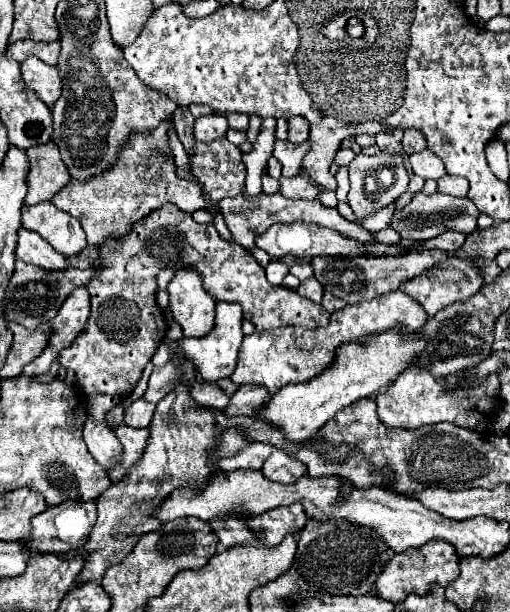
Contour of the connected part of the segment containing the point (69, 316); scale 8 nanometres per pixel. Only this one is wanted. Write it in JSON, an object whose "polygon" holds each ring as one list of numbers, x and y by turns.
{"polygon":[[77,288,71,292,71,296,63,302,63,306,59,308,55,320,51,322,53,328,53,336,49,340,49,348,45,348,45,352,33,360,31,364,27,364,23,368,23,376,35,376,35,374,47,374,51,368,51,362,55,360,55,356,67,348,87,326,87,318,89,318,89,292,87,288]]}

